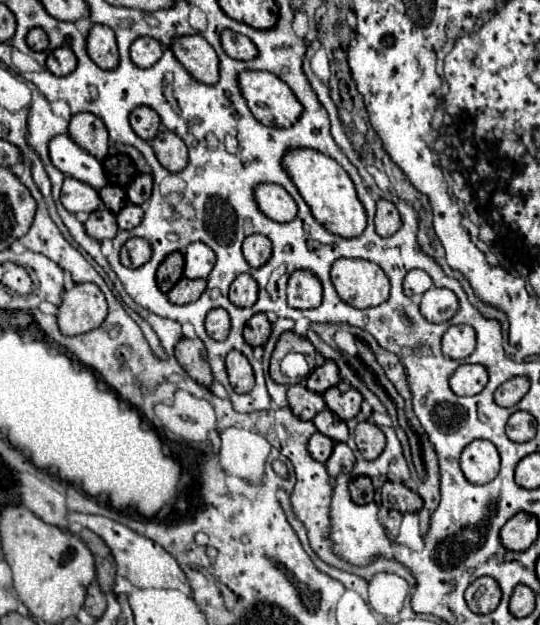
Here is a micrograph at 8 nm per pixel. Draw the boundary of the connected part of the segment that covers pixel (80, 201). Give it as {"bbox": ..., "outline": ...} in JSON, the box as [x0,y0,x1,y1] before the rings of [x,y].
{"bbox":[60,178,100,212],"outline":[[[66,178],[64,180],[64,186],[62,186],[62,196],[60,196],[60,202],[62,206],[68,210],[68,212],[94,212],[98,206],[100,206],[100,196],[98,192],[76,180],[76,178]]]}

